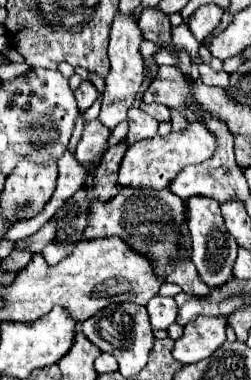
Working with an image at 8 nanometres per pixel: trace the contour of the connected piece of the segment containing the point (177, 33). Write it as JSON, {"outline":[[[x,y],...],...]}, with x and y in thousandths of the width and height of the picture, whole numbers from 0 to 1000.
{"outline":[[[737,63],[685,71],[685,108],[721,132],[757,142],[757,153],[777,155],[789,147],[797,113],[777,103]]]}

